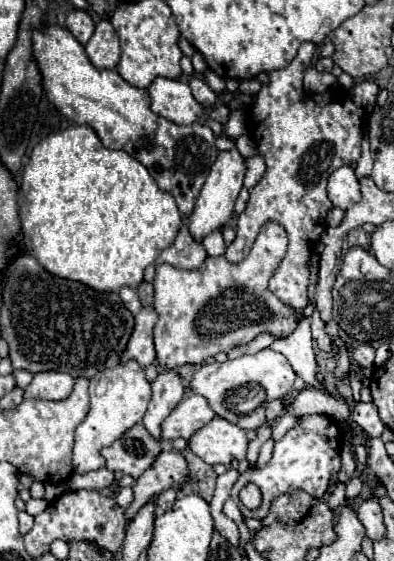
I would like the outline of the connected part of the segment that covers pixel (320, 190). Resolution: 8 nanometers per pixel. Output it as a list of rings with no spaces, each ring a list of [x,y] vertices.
[[[304,42],[298,50],[298,56],[282,70],[272,70],[270,82],[262,86],[262,90],[256,94],[256,100],[250,108],[250,118],[254,126],[254,140],[260,142],[260,154],[266,160],[266,174],[264,180],[260,180],[252,190],[250,190],[250,200],[246,210],[238,216],[238,230],[236,230],[236,240],[228,246],[226,258],[230,262],[240,262],[246,258],[250,252],[254,238],[258,236],[260,228],[264,226],[266,220],[276,220],[280,226],[286,228],[288,234],[288,252],[284,260],[280,262],[278,270],[270,278],[270,290],[286,304],[292,308],[302,310],[308,304],[308,278],[310,278],[310,266],[308,258],[310,252],[320,238],[320,234],[326,230],[326,214],[332,208],[332,202],[326,196],[326,180],[328,176],[340,168],[340,166],[356,166],[356,160],[360,158],[360,142],[364,134],[364,120],[362,114],[364,110],[354,104],[348,96],[344,94],[316,94],[314,97],[305,96],[303,89],[304,68],[311,64],[314,55],[314,44]]]

